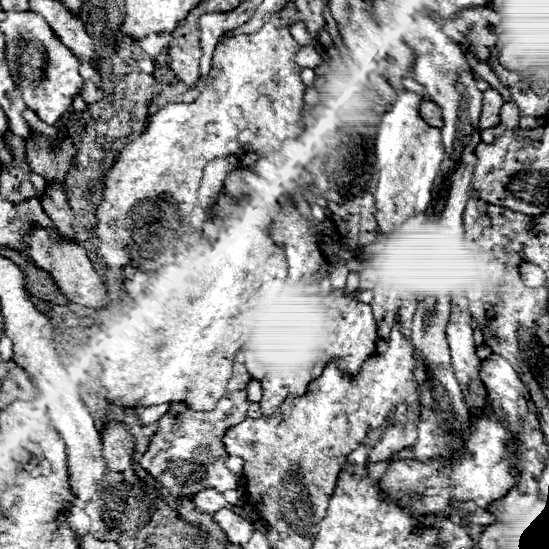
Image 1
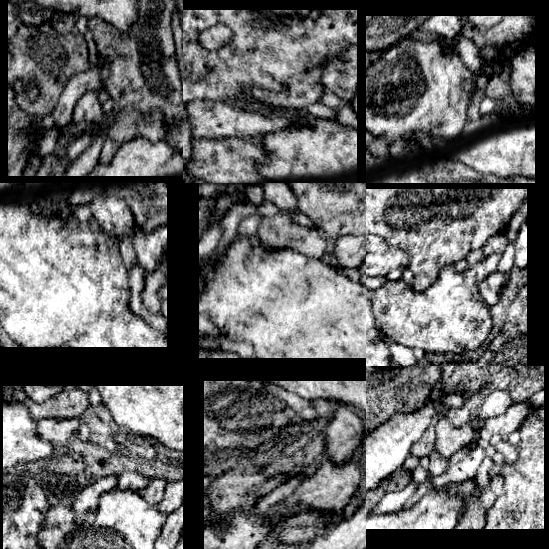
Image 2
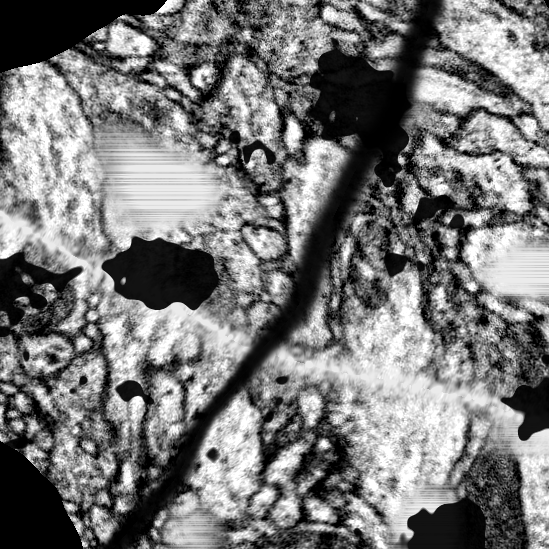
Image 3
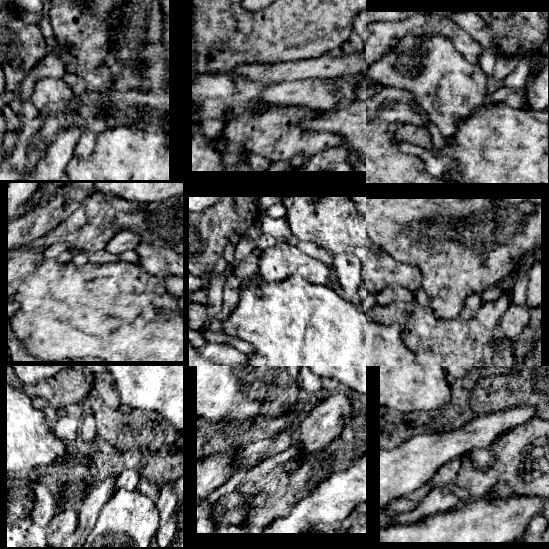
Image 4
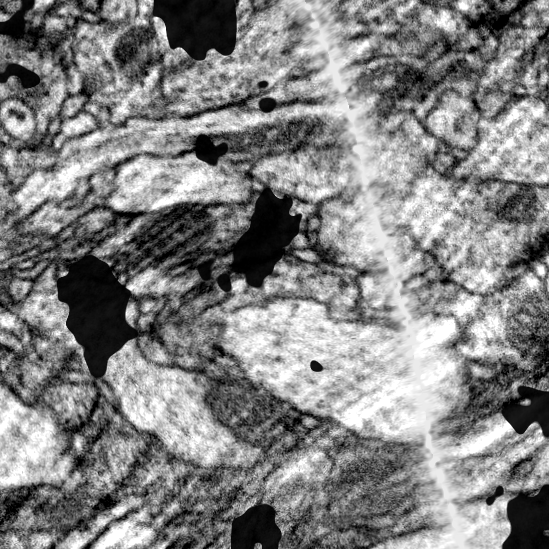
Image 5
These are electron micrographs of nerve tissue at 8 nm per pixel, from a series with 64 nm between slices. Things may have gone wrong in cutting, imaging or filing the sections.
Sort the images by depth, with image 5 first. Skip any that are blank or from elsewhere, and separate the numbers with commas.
5, 1, 4, 2, 3

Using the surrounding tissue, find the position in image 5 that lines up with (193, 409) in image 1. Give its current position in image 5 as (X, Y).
(456, 332)

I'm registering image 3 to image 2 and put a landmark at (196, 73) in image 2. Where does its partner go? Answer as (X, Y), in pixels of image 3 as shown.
(127, 451)

